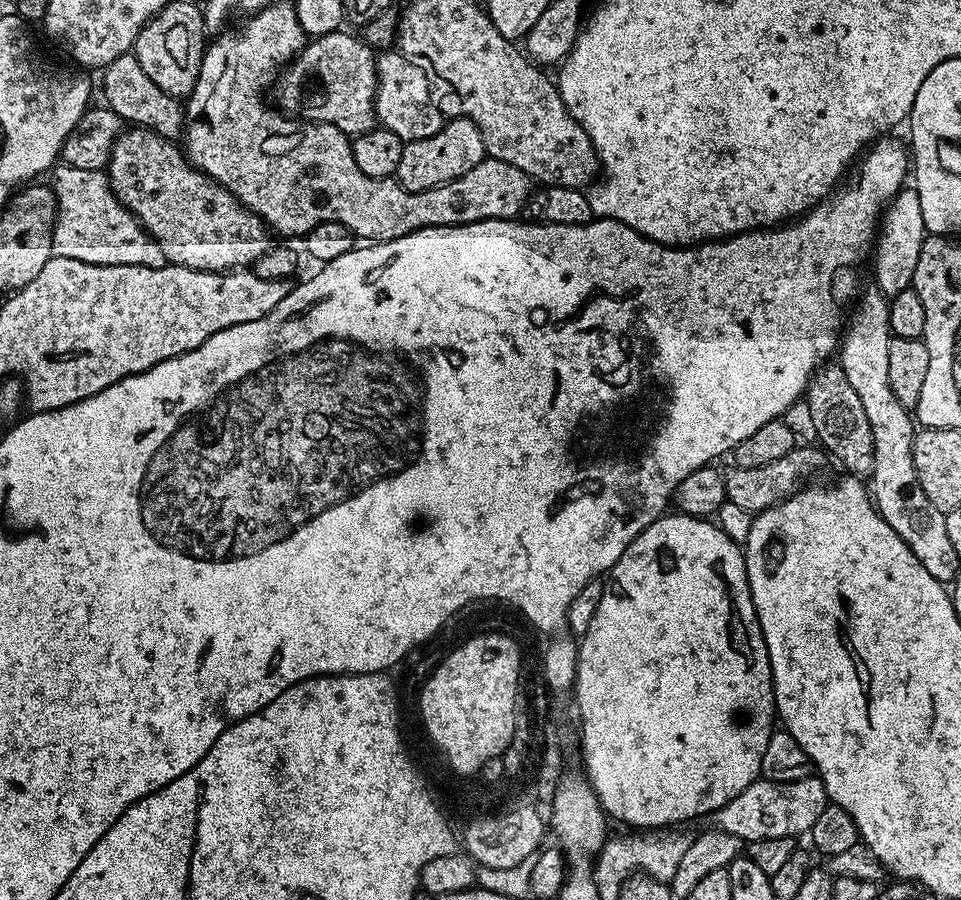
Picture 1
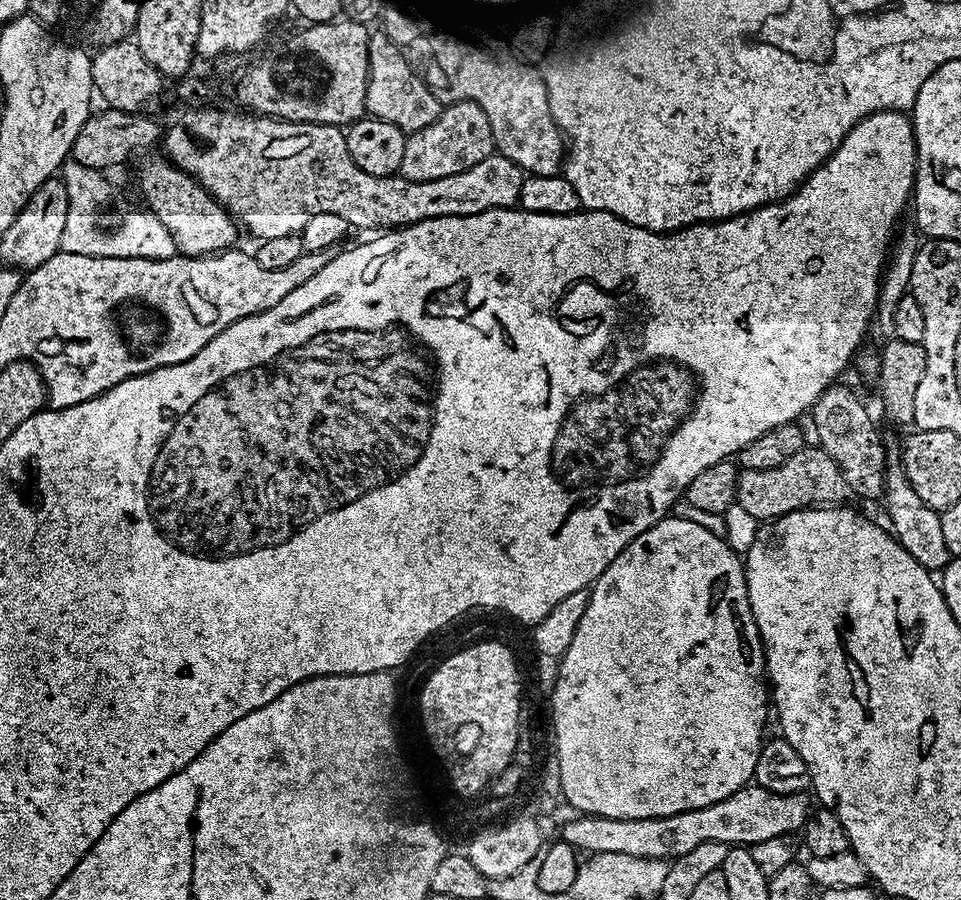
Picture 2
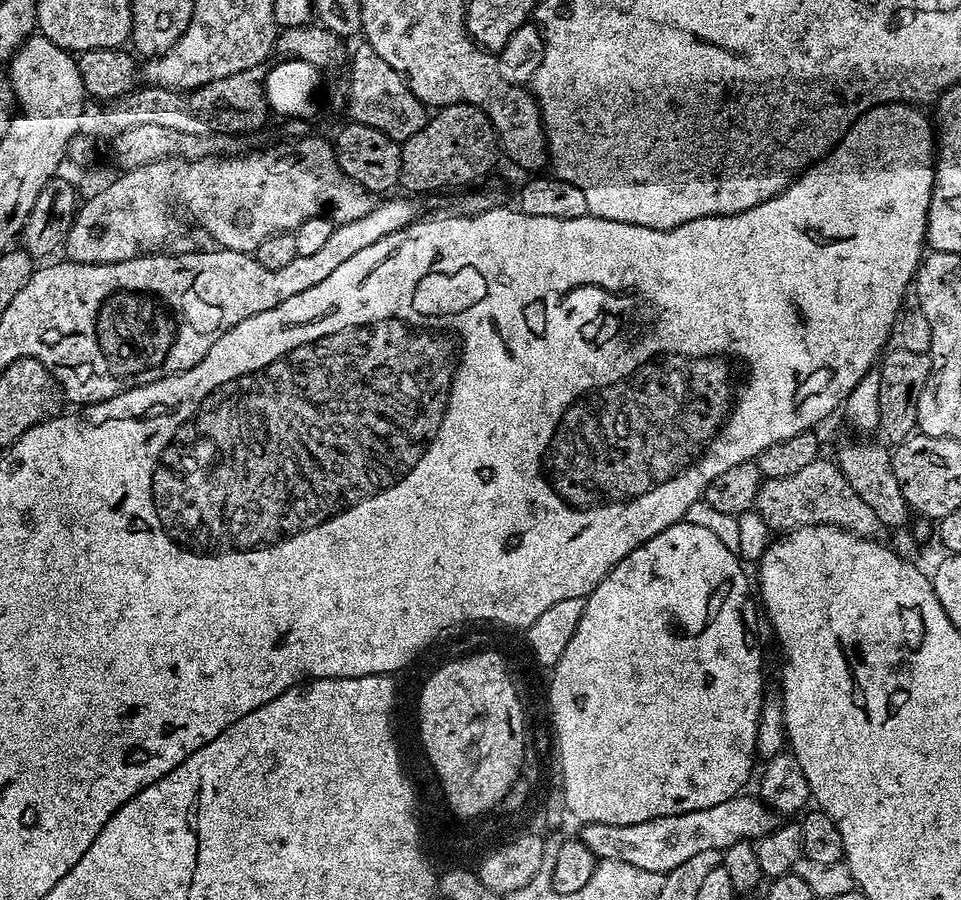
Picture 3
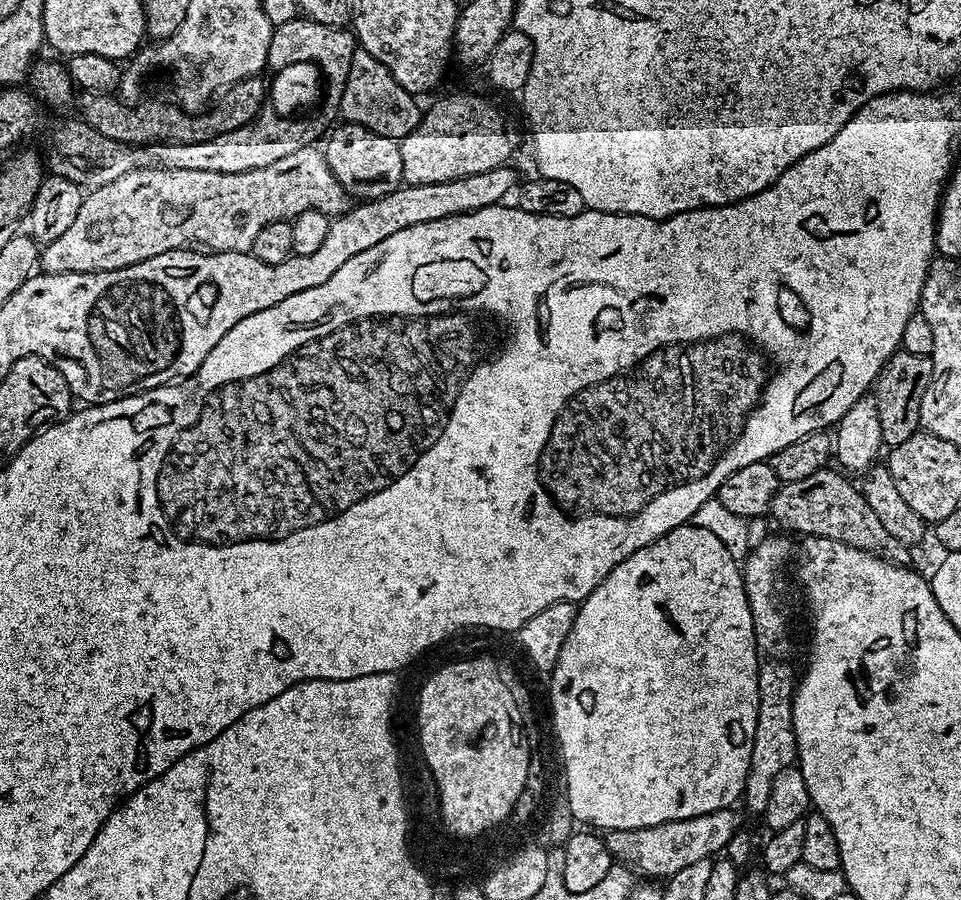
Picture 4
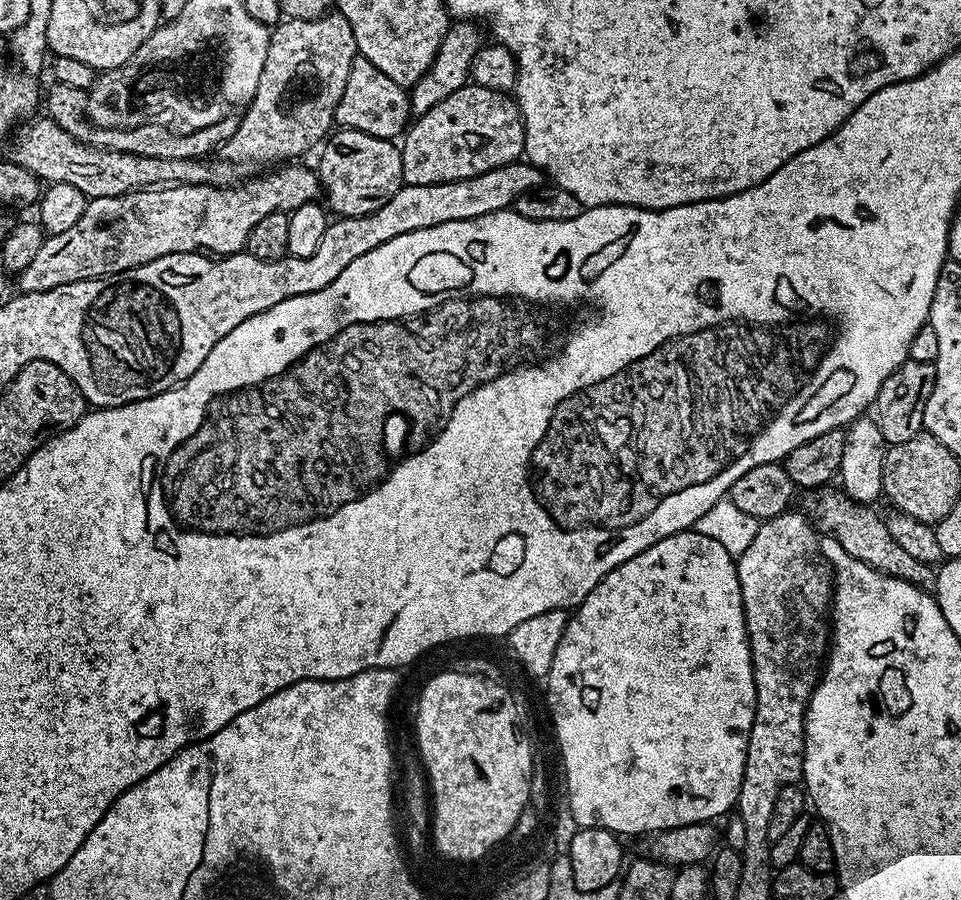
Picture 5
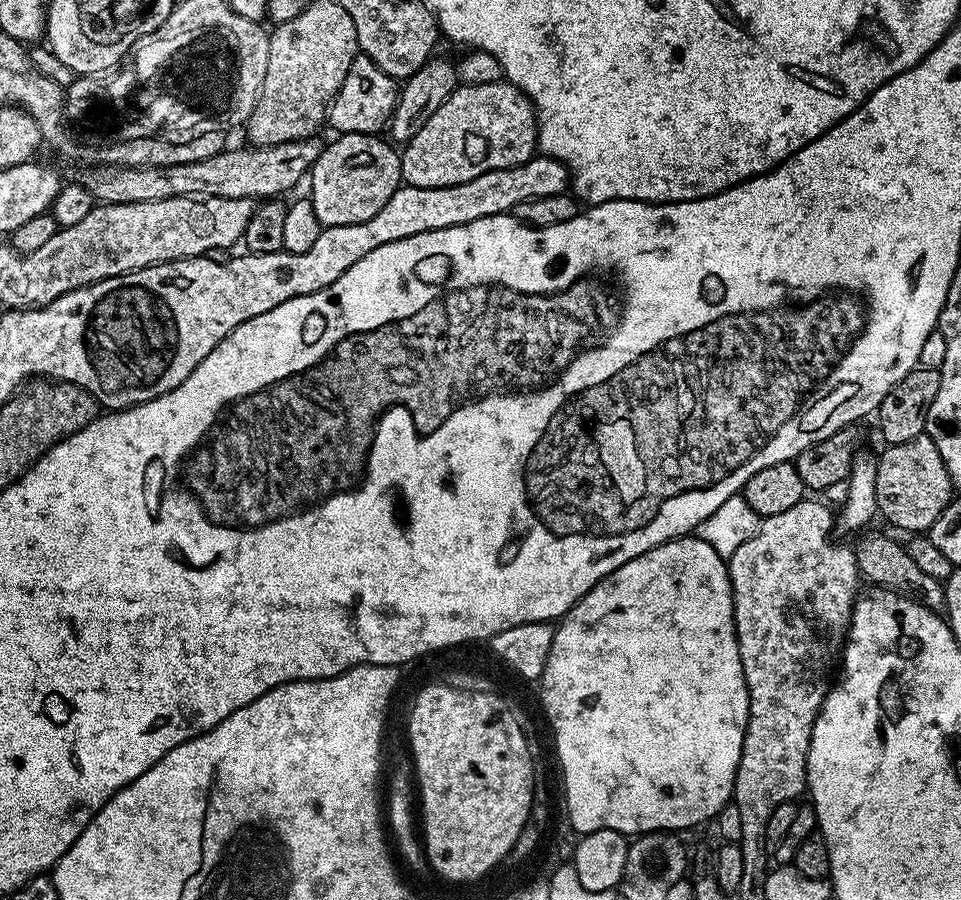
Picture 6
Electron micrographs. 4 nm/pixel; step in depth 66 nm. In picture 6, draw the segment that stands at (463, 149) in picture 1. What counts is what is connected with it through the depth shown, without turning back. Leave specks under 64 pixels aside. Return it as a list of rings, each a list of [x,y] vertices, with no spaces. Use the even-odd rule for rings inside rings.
[[[503,79],[486,86],[460,84],[430,114],[430,122],[414,134],[400,152],[400,178],[409,188],[445,188],[462,182],[470,182],[487,172],[503,168],[519,168],[538,152],[538,121],[531,98],[515,84]]]

